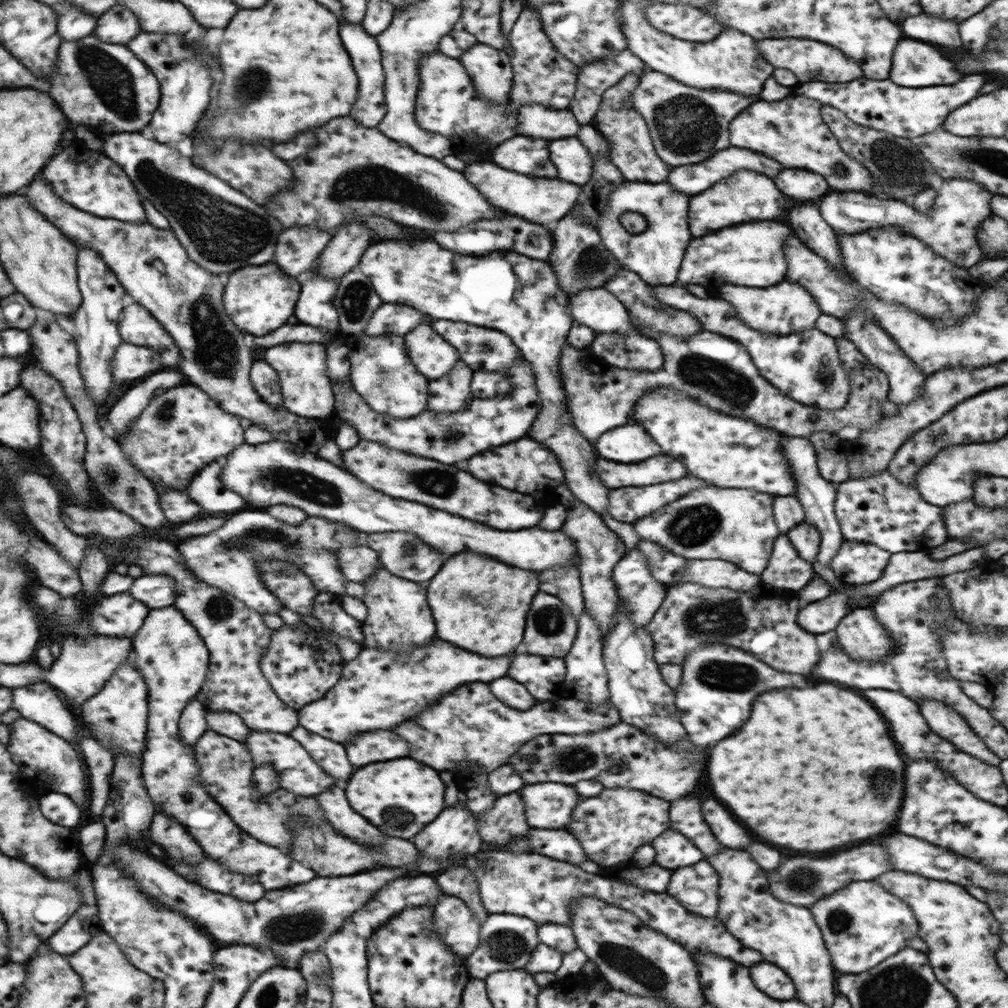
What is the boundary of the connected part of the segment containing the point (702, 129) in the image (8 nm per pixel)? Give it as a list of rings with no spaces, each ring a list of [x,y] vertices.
[[[650,68],[639,76],[639,84],[630,93],[630,106],[644,117],[656,153],[673,167],[704,162],[718,150],[728,148],[728,122],[758,100],[759,96],[746,98],[724,89],[697,89]]]

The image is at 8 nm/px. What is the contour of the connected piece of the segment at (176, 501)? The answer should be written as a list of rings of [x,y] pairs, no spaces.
[[[156,488],[160,494],[160,506],[170,522],[192,522],[198,516],[204,518],[204,510],[190,498],[188,492],[174,492]]]

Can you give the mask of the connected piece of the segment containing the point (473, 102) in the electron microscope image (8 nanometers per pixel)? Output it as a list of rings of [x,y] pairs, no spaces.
[[[440,52],[426,54],[418,62],[420,86],[416,94],[414,117],[422,129],[442,134],[455,141],[456,146],[469,145],[486,138],[492,149],[504,140],[518,136],[518,110],[506,109],[506,103],[486,101],[474,89],[474,83],[458,59]]]

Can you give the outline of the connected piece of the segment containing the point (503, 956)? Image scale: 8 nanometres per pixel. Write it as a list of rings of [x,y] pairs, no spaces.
[[[489,914],[481,924],[478,946],[465,963],[471,977],[477,979],[502,970],[524,969],[538,943],[538,924],[533,920],[515,914]]]

